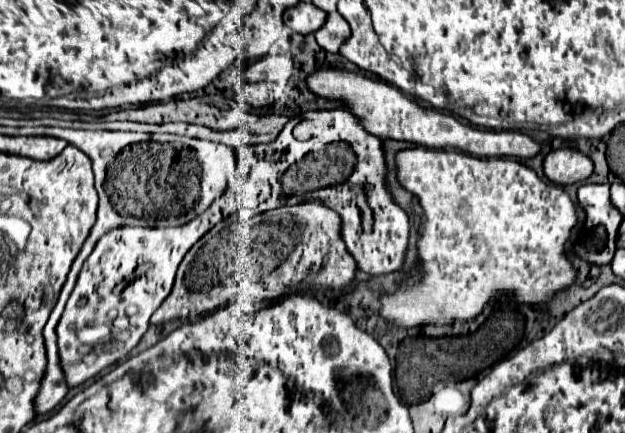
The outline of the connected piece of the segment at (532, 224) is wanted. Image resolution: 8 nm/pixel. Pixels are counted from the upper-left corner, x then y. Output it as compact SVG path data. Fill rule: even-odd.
M412 145L408 150L398 152L396 164L398 164L398 180L400 180L400 184L408 192L412 192L414 196L420 198L420 204L422 204L424 214L426 214L424 232L422 232L422 238L418 240L418 258L422 260L424 276L420 278L420 282L402 284L398 292L382 298L380 314L388 322L392 322L396 326L410 328L410 326L418 326L418 324L426 324L426 322L454 324L458 320L472 320L472 318L476 318L482 312L484 304L490 298L498 298L504 292L512 292L518 302L528 302L528 304L534 304L534 306L546 306L546 302L550 300L550 296L554 292L558 292L558 290L562 290L562 288L566 288L566 286L570 286L574 282L574 270L570 268L568 260L564 258L564 242L570 236L570 228L576 224L576 210L574 210L574 204L568 198L568 194L562 190L562 186L552 184L552 182L544 182L542 178L536 176L534 170L530 170L528 166L524 166L522 162L512 160L512 158L476 158L476 156L470 156L470 154L464 154L464 152L456 152L456 150L438 150L420 145ZM486 220L492 220L492 224L486 226Z

